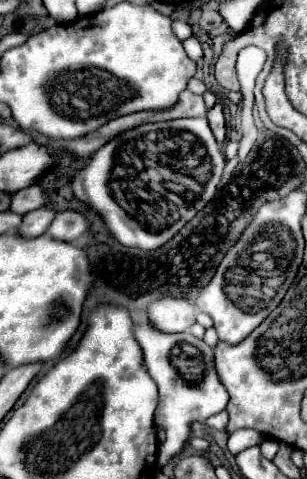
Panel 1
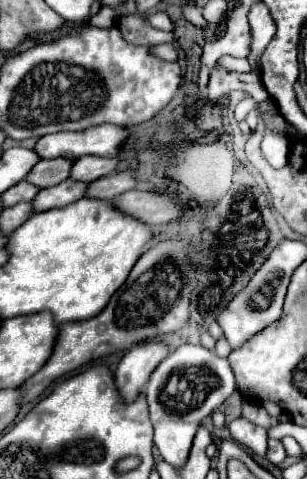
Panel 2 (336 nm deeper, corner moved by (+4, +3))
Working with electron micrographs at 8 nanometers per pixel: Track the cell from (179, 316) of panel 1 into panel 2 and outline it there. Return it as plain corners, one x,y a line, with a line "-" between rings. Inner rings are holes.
152,340
130,348
114,370
114,384
124,404
134,402
146,388
148,376
168,356
166,344

